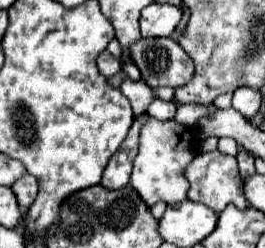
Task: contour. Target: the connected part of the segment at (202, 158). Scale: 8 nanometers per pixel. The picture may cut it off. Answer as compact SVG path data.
M211 151L211 153L199 153L189 167L185 169L185 177L189 181L189 193L187 197L211 207L215 213L221 213L229 203L233 203L237 209L247 207L247 199L243 195L243 179L239 177L237 169L237 159L229 157L221 151Z

